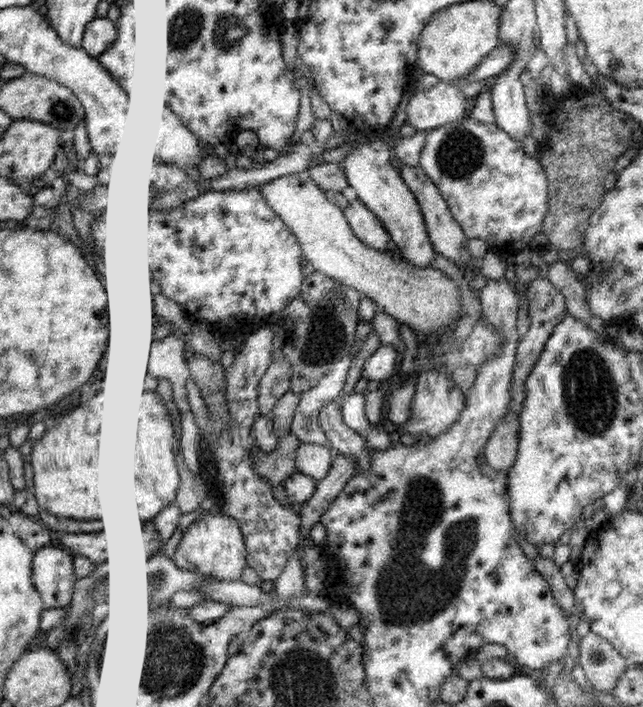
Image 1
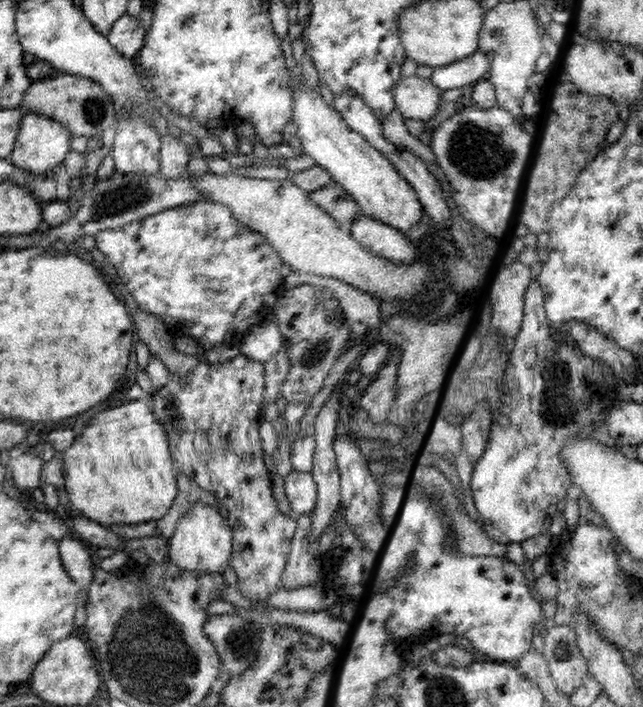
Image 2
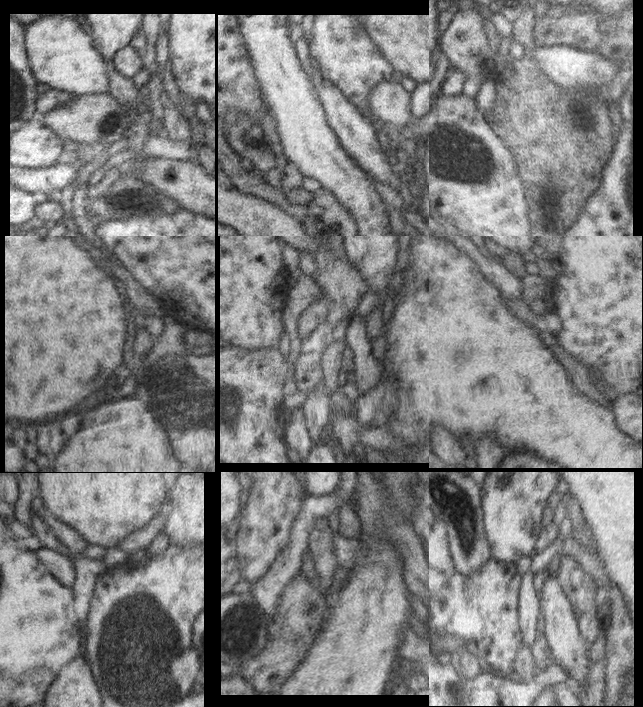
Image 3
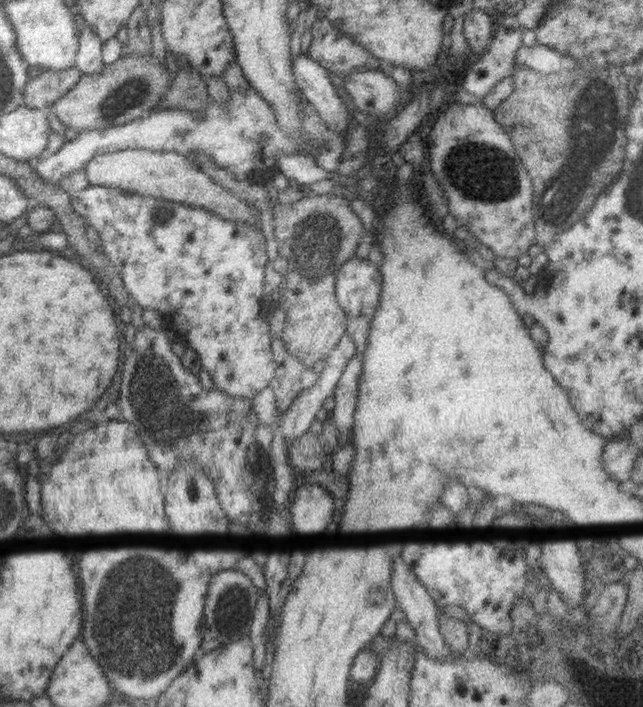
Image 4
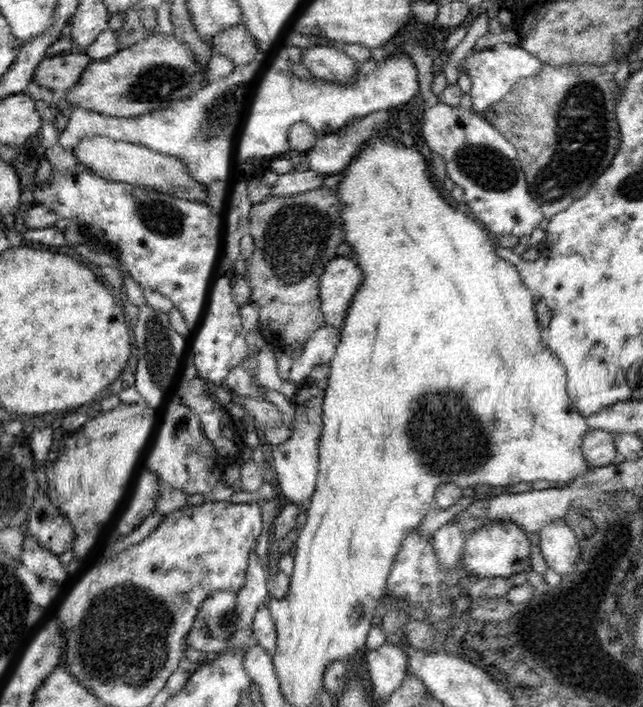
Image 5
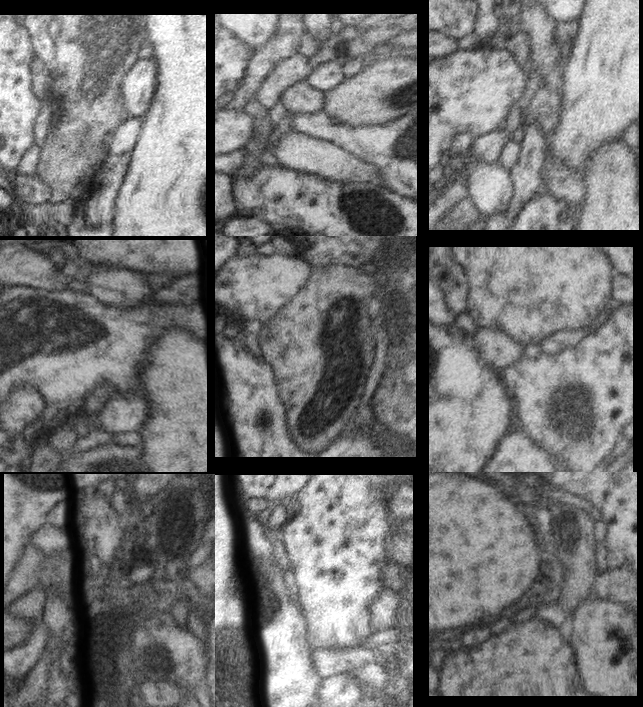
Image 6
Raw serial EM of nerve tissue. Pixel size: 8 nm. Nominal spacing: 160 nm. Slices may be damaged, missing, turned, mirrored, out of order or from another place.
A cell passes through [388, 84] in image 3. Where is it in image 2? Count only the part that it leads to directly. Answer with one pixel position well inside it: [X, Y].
[415, 98]

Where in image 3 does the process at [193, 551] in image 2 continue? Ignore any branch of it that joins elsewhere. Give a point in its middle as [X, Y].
[196, 516]

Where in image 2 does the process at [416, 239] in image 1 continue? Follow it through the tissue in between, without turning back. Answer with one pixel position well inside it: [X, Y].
[355, 164]

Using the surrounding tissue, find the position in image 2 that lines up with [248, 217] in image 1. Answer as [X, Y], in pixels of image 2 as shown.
[228, 225]

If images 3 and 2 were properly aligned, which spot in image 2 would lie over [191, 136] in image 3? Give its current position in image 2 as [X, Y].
[186, 121]

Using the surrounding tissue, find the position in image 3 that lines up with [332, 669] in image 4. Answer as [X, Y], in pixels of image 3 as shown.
[371, 682]

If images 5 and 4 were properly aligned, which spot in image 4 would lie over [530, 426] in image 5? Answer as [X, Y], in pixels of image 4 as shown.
[536, 444]

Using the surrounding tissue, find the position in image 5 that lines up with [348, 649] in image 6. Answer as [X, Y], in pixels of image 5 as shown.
[592, 408]

